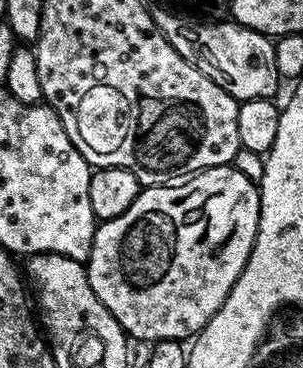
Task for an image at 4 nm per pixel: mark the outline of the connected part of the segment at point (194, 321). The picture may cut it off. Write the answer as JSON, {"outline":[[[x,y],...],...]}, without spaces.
{"outline":[[[234,166],[207,168],[180,185],[168,183],[172,182],[145,187],[130,202],[130,210],[103,221],[92,235],[92,253],[86,261],[94,294],[133,341],[184,342],[199,334],[238,282],[260,225],[260,189]]]}

